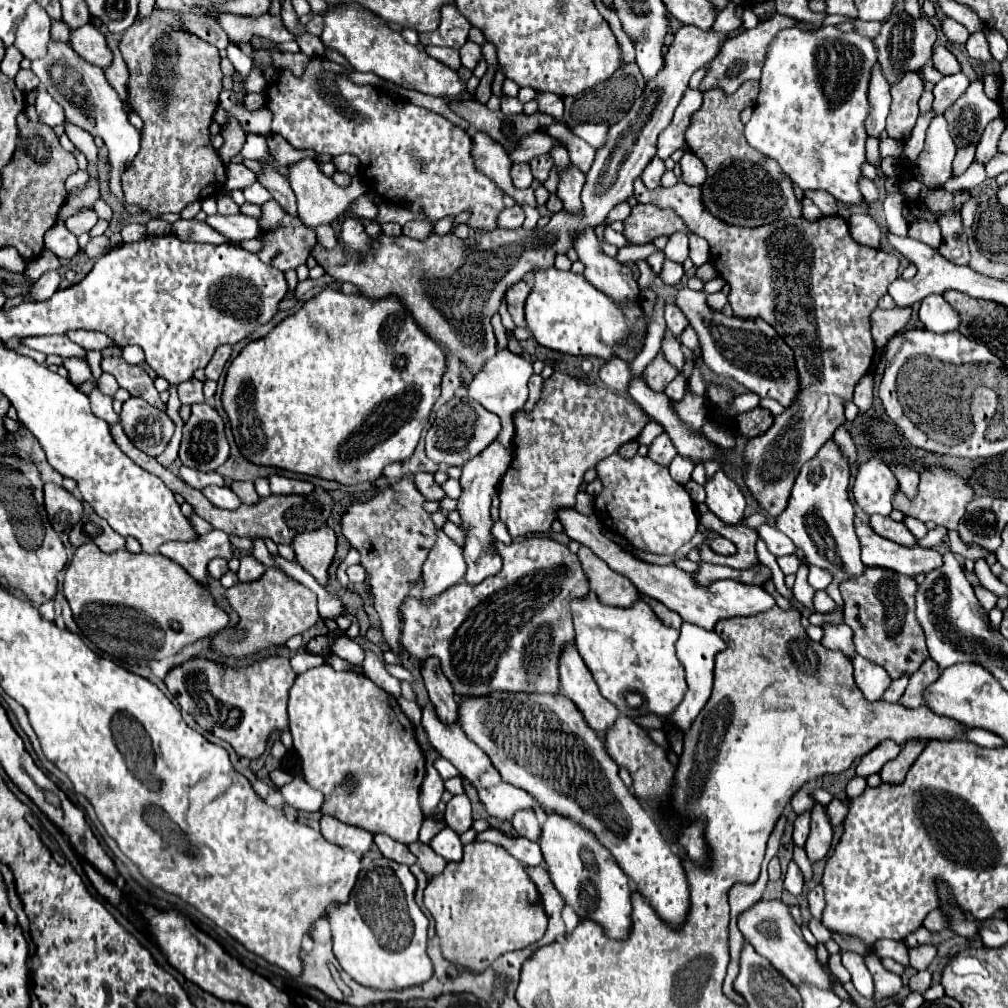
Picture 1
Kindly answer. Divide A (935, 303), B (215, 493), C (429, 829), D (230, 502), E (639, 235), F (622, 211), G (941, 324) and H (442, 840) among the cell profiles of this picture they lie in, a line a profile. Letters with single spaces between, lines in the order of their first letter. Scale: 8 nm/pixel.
A G
B D
C
E
F
H

